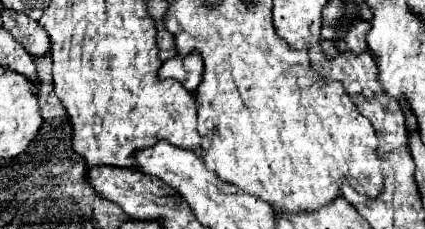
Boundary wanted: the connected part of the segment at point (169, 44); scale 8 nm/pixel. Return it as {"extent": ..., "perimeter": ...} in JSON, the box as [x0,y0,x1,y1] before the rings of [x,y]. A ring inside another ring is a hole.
{"extent":[156,19,176,61],"perimeter":[[[164,19],[156,23],[156,31],[158,31],[158,47],[160,47],[160,59],[166,61],[170,57],[176,55],[176,45],[174,45],[174,35],[164,29]]]}

